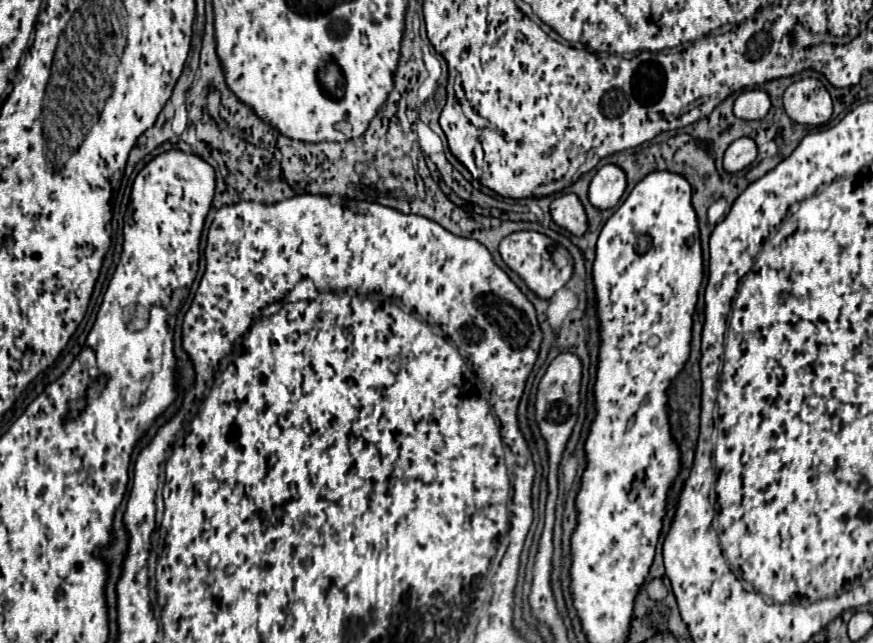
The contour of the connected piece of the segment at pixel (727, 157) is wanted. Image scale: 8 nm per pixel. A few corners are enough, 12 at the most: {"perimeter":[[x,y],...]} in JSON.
{"perimeter":[[740,138],[724,152],[724,170],[734,174],[756,160],[756,144]]}

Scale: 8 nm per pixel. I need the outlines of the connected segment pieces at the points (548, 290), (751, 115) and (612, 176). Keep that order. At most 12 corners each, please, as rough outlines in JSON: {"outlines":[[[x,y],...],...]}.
{"outlines":[[[512,232],[500,256],[550,300],[572,276],[572,256],[538,232]],[[748,90],[736,98],[734,114],[762,120],[770,106],[764,90]],[[606,164],[594,174],[588,200],[598,210],[614,208],[626,174]]]}

